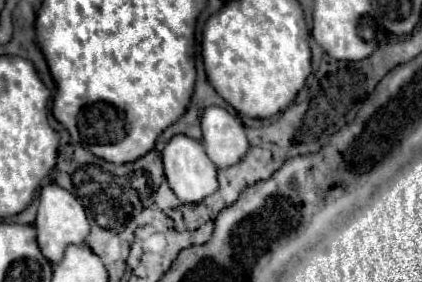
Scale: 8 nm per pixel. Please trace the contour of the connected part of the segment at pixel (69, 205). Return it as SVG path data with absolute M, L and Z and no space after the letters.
M46 184L40 190L40 206L38 206L38 246L42 254L50 262L60 262L64 256L66 246L70 244L84 244L86 236L90 234L90 222L86 218L84 208L78 204L78 200L58 184Z

